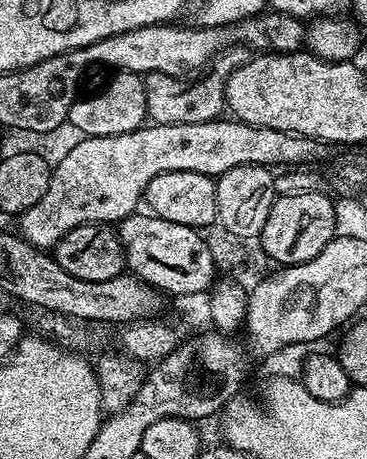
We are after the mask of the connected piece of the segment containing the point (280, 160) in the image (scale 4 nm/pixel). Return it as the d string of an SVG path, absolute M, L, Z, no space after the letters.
M225 116L215 122L203 124L146 124L119 136L82 137L77 141L81 142L75 143L52 167L47 192L43 192L43 200L39 200L39 204L31 204L31 208L27 208L19 216L21 237L38 248L56 247L57 242L63 240L67 232L71 232L71 228L79 228L88 222L121 222L142 205L147 184L151 184L151 180L155 180L155 176L163 172L199 172L216 176L240 166L301 168L309 164L305 162L313 162L316 158L323 157L327 150L326 143L318 142L315 138L279 132L275 128L259 128L246 122L230 120Z

